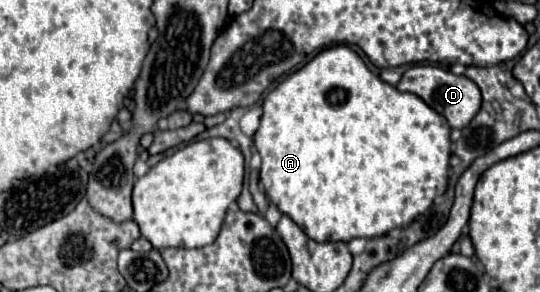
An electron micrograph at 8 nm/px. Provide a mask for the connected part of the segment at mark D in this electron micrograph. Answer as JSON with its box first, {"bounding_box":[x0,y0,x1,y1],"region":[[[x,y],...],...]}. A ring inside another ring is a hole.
{"bounding_box":[397,65,481,129],"region":[[[413,65],[413,67],[409,67],[403,73],[401,81],[397,83],[397,89],[419,95],[431,109],[441,113],[453,129],[463,129],[475,117],[475,113],[481,107],[481,91],[471,79],[467,79],[465,75],[453,75],[451,71],[435,67],[435,65]]]}

